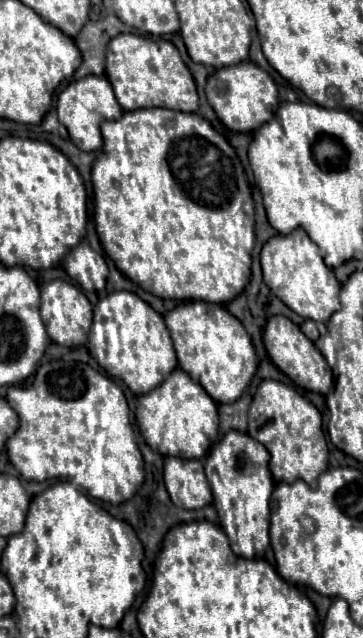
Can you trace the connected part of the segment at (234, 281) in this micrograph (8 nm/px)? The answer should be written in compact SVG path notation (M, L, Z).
M140 108L132 112L124 112L120 120L104 120L100 124L104 148L98 160L92 166L92 184L94 184L94 222L100 242L106 254L114 260L118 270L126 274L132 282L142 286L146 292L156 294L160 298L172 300L208 300L212 304L226 304L234 300L250 280L250 250L254 248L254 212L252 212L252 194L244 174L244 168L236 156L236 150L230 142L218 134L208 120L198 114L188 112L174 112L168 108Z

